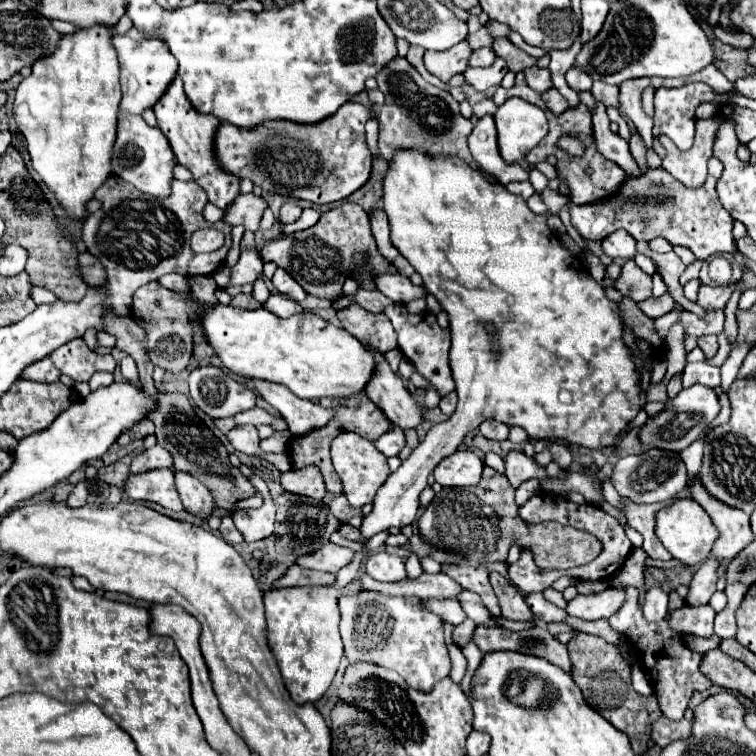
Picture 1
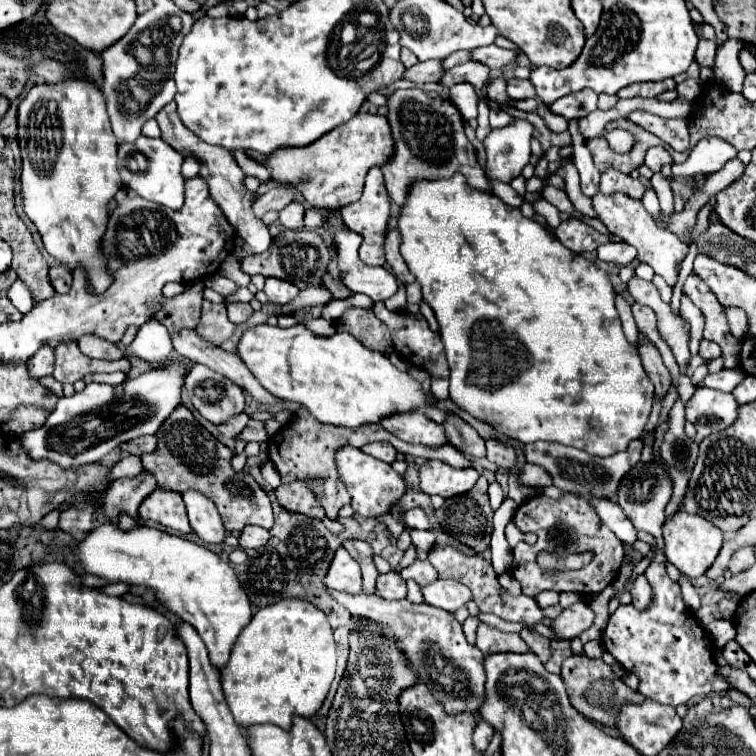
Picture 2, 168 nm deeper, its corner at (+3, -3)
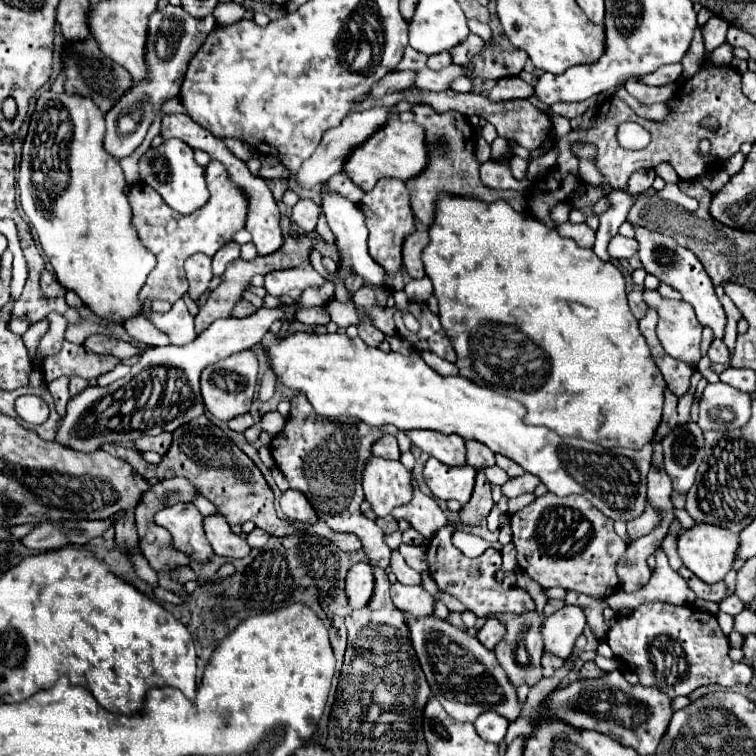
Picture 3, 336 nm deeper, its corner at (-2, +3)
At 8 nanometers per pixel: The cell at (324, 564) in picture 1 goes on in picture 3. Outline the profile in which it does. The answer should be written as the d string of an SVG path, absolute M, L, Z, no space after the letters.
M359 561L355 563L347 577L345 577L345 593L347 593L347 601L353 609L363 607L373 593L373 573L371 573L371 565L367 561Z

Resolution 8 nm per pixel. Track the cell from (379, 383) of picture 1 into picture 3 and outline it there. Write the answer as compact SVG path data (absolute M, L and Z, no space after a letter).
M413 429L405 431L405 435L429 453L431 457L437 457L445 465L465 465L465 443L459 435L445 435L439 431L429 431L429 429Z

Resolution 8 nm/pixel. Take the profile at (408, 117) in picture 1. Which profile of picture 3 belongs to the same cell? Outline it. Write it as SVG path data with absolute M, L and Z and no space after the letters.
M415 103L411 107L415 115L415 123L425 129L425 147L427 147L427 167L417 175L405 181L409 195L411 195L411 209L415 217L423 223L429 225L433 219L435 211L435 197L439 191L447 191L453 195L475 195L483 201L497 201L505 199L509 201L509 191L501 189L491 189L481 183L479 179L479 161L475 157L475 129L469 123L465 115L459 111L447 111L447 113L437 113L431 105L427 103Z

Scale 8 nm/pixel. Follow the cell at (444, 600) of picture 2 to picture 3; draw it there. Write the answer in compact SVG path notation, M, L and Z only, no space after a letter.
M399 551L391 553L391 571L395 573L395 579L405 583L405 585L421 585L421 575L417 571L413 571L405 559L401 559Z

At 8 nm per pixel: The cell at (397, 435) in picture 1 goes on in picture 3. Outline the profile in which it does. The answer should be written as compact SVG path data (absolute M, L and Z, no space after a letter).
M383 435L379 441L373 443L373 455L379 455L383 459L399 459L399 447L397 439L393 435Z

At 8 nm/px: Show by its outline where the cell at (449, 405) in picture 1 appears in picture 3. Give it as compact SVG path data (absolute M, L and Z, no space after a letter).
M465 441L465 449L467 449L467 463L471 467L483 467L483 465L495 465L495 457L493 451L489 451L489 447L485 447L479 441Z

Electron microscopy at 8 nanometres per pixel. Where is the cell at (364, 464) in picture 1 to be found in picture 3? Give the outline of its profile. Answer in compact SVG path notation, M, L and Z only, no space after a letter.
M371 455L363 469L363 491L377 517L387 517L395 507L405 505L413 497L411 473L401 461Z

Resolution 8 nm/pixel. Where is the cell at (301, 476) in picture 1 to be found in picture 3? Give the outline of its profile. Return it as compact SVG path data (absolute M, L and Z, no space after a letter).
M295 489L283 491L279 503L281 503L281 511L289 519L297 519L303 523L315 523L317 521L315 509L309 505L309 499L301 491L295 491Z

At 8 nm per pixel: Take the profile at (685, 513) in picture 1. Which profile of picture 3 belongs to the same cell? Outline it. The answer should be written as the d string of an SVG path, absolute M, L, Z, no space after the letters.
M695 523L691 529L685 529L679 535L679 557L681 557L683 565L689 571L693 571L701 581L717 583L731 569L731 563L737 553L737 543L739 543L739 535L731 533L729 529L709 525L709 523Z

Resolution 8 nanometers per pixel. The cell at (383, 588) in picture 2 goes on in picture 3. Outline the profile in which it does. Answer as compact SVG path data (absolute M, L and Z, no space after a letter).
M399 581L391 583L391 599L393 599L397 609L409 611L409 613L413 613L417 617L431 615L433 605L435 605L435 599L423 587L403 585Z

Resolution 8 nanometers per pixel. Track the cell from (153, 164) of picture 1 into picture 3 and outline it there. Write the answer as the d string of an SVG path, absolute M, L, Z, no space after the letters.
M167 139L159 147L149 147L139 159L139 177L143 183L153 187L169 207L177 213L193 213L203 207L209 199L209 191L205 187L203 173L205 169L199 167L193 159L193 149L185 147L181 139Z

